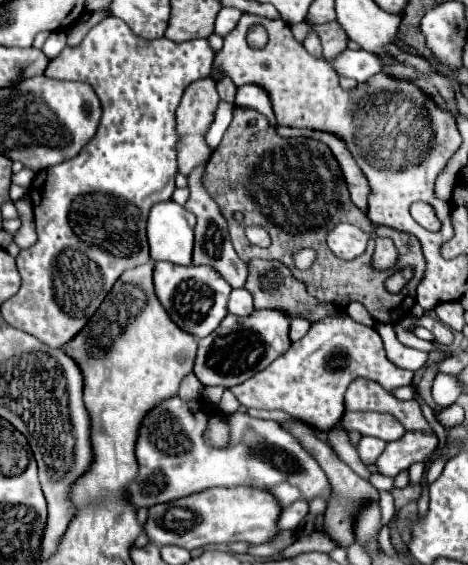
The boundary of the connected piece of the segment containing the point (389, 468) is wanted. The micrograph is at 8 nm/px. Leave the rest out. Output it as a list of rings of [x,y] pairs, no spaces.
[[[408,431],[398,441],[386,443],[384,453],[378,457],[378,473],[396,477],[416,461],[426,461],[436,451],[440,439],[434,431]]]

